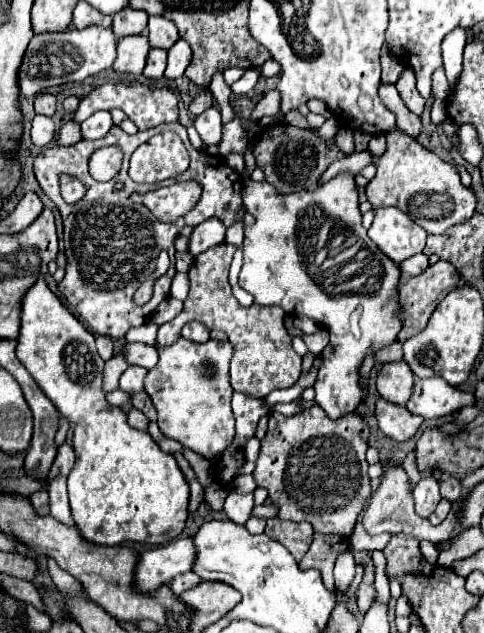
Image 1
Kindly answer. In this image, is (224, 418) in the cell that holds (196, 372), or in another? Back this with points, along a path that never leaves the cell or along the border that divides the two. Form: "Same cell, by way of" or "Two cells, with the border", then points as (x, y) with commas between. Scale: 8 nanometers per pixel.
Same cell, by way of (207, 396)

